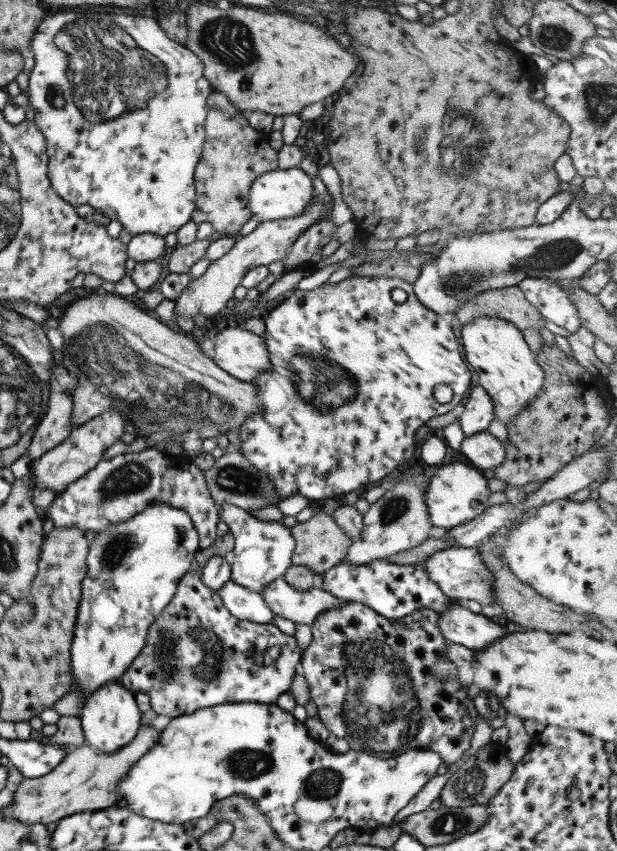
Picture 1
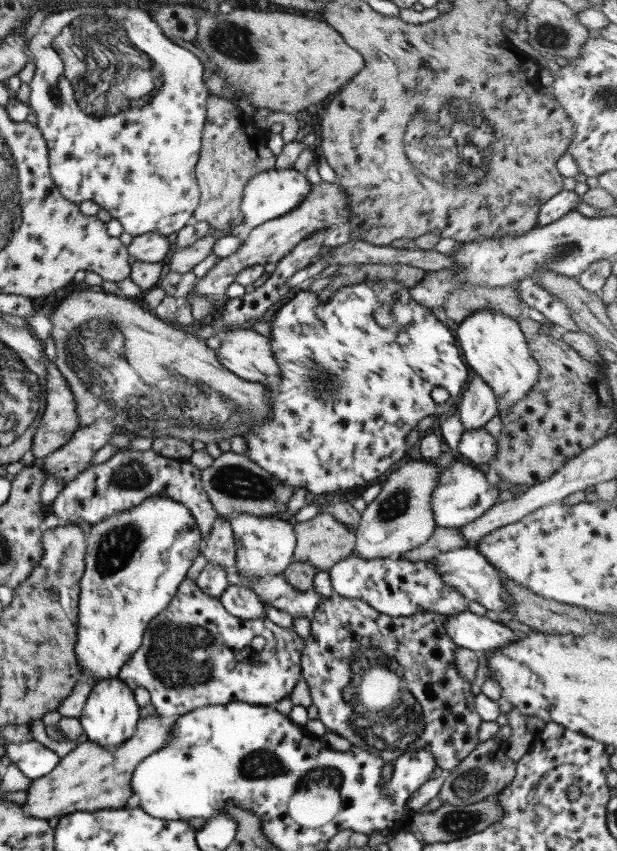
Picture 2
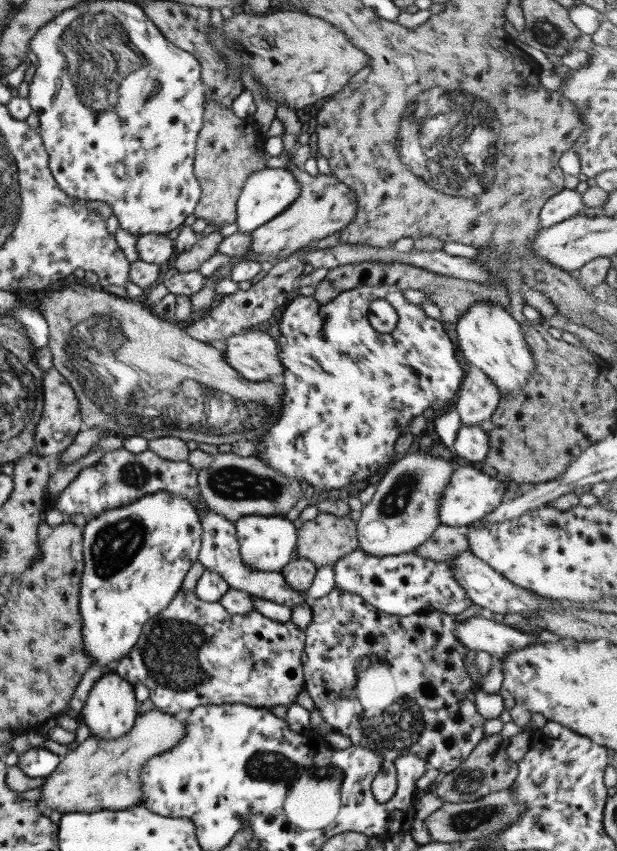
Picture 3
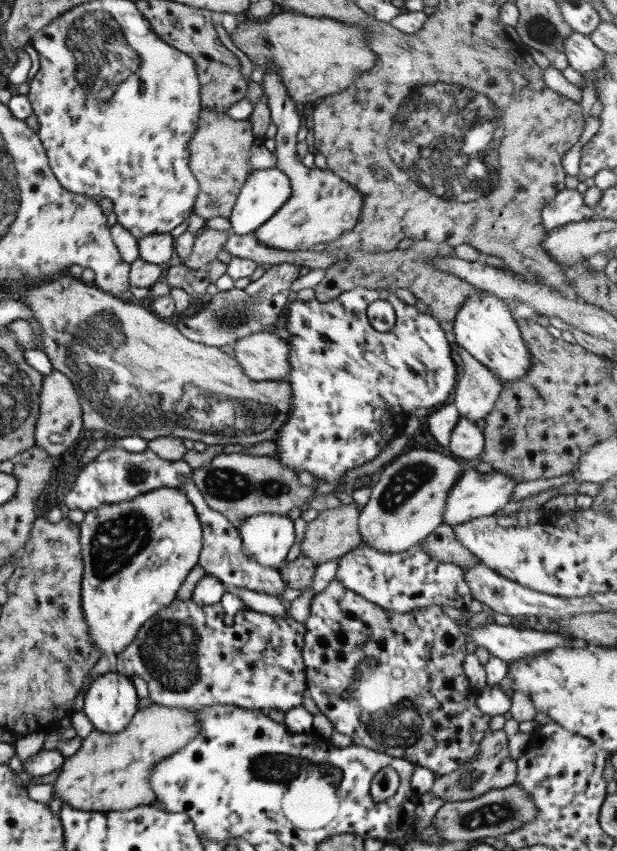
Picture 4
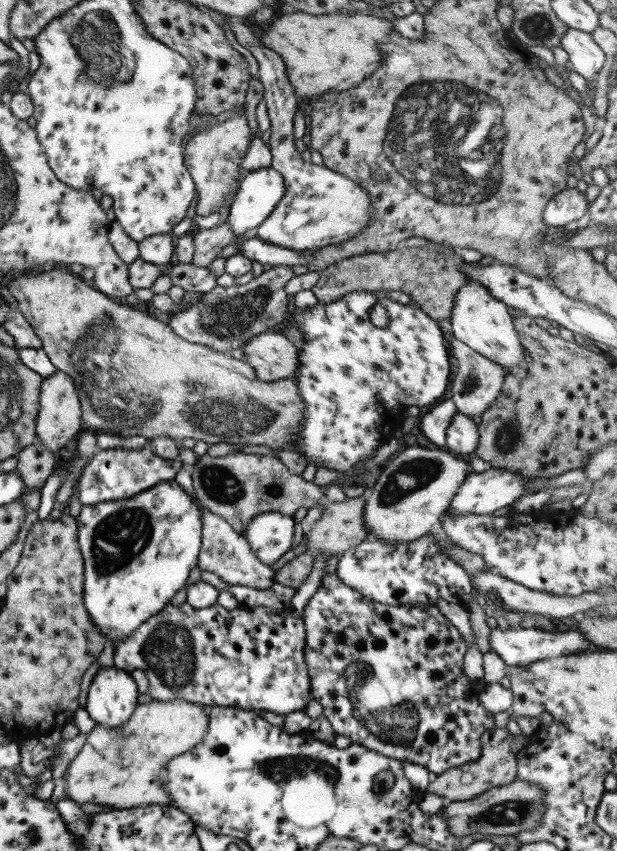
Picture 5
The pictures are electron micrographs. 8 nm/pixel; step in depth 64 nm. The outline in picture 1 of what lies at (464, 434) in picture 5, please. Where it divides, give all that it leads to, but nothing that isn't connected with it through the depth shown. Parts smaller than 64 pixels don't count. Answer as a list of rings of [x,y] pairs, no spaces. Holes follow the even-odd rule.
[[[486,430],[473,436],[464,436],[459,451],[473,468],[483,473],[490,474],[505,461],[503,445]]]

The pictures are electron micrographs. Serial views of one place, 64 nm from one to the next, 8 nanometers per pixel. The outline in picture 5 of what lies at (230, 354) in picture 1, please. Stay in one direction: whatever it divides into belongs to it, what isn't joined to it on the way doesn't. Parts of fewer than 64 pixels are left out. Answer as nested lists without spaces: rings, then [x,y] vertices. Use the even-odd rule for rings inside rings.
[[[280,332],[256,334],[247,339],[240,349],[245,356],[244,362],[263,382],[291,378],[299,365],[299,349]]]

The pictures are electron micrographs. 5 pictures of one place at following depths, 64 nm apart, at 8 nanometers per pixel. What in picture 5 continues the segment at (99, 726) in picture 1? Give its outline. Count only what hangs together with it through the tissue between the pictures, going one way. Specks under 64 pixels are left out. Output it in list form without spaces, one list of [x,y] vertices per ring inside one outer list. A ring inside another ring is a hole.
[[[99,668],[85,696],[85,712],[95,725],[119,728],[131,716],[137,703],[137,689],[122,668]]]

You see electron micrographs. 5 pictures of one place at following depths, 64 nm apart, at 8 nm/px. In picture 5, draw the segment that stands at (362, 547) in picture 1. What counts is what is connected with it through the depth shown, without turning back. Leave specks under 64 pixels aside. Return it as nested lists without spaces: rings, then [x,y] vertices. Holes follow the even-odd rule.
[[[418,446],[418,447],[407,447],[401,451],[393,460],[388,461],[385,465],[381,467],[381,472],[377,476],[377,480],[373,487],[365,494],[365,502],[363,506],[363,518],[362,524],[365,529],[368,530],[368,535],[371,538],[382,541],[387,544],[409,544],[409,542],[417,541],[419,538],[425,537],[425,534],[436,529],[439,524],[439,516],[448,508],[451,498],[455,495],[457,488],[462,484],[463,480],[467,477],[467,465],[460,459],[457,459],[456,455],[452,454],[447,450],[430,449],[428,446]]]

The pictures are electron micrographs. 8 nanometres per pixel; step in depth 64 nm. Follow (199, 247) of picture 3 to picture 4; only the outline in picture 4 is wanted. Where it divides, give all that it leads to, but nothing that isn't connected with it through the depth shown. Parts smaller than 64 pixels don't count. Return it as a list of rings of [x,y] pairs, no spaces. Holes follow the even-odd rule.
[[[203,228],[201,232],[196,234],[191,253],[184,261],[181,261],[180,266],[190,270],[206,268],[209,263],[216,259],[217,253],[223,249],[223,243],[229,234],[229,231]]]

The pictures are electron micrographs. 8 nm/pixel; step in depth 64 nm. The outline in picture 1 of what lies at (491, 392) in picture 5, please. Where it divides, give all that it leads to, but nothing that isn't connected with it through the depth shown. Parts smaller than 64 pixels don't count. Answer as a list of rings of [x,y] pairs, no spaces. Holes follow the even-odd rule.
[[[474,382],[457,418],[464,436],[485,431],[494,416],[489,394]]]

